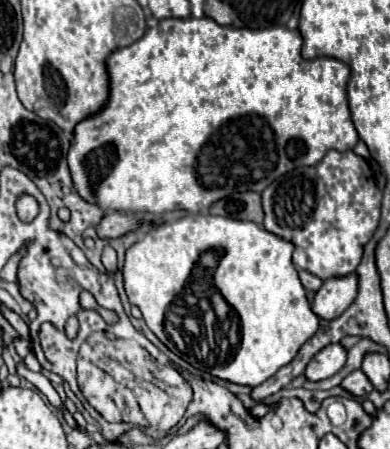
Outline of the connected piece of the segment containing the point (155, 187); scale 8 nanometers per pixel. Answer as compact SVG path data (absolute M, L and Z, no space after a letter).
M187 17L187 19L161 19L157 27L147 29L147 33L127 45L117 49L109 61L109 75L111 75L111 95L101 113L95 117L89 117L81 121L75 127L75 137L69 149L69 169L73 175L73 183L77 193L85 197L85 201L97 203L101 209L117 209L117 211L129 211L129 213L151 213L161 215L165 211L175 209L187 209L193 213L199 213L203 209L209 209L215 201L219 201L225 195L241 193L241 191L257 191L261 193L271 181L281 177L287 171L293 171L301 165L317 165L321 157L329 149L345 151L353 149L359 141L357 129L351 121L349 105L347 105L347 81L351 75L349 65L343 61L331 59L331 57L317 57L317 59L303 59L301 57L301 33L299 29L287 29L285 25L275 25L267 29L239 29L239 27L225 27L217 25L211 17Z

